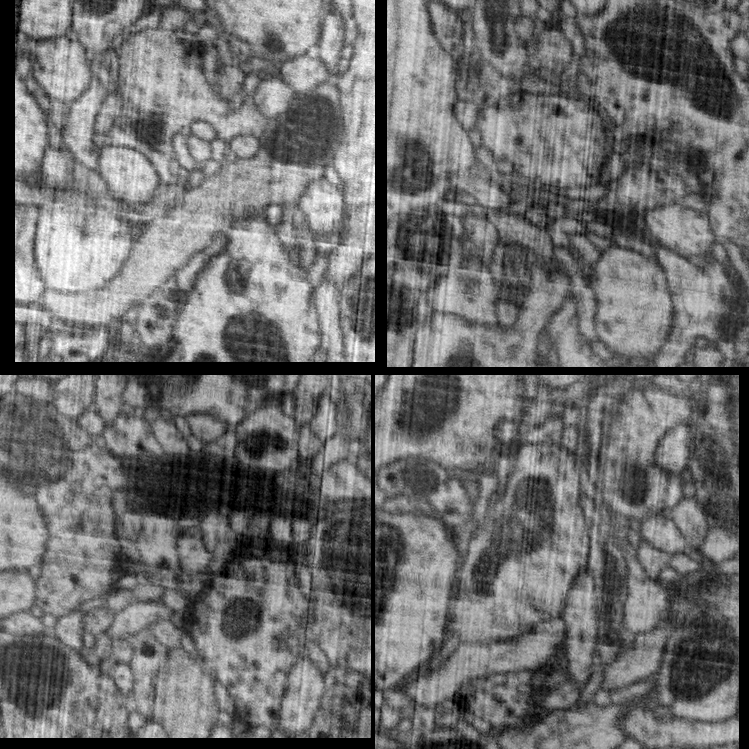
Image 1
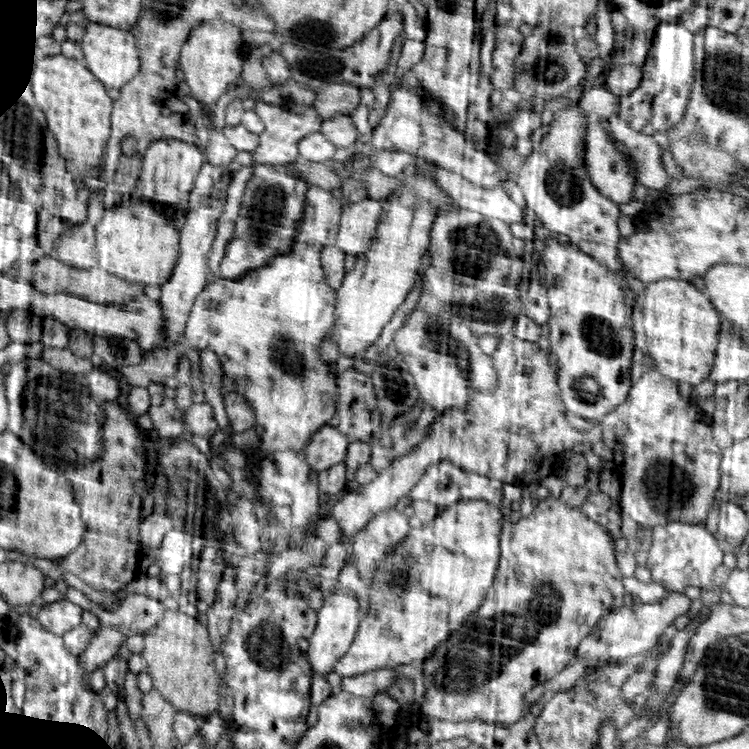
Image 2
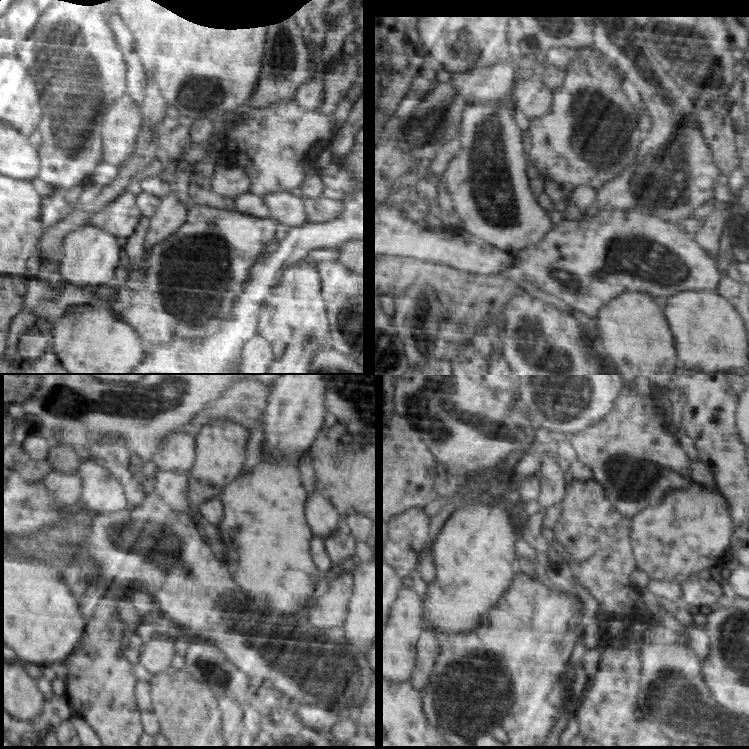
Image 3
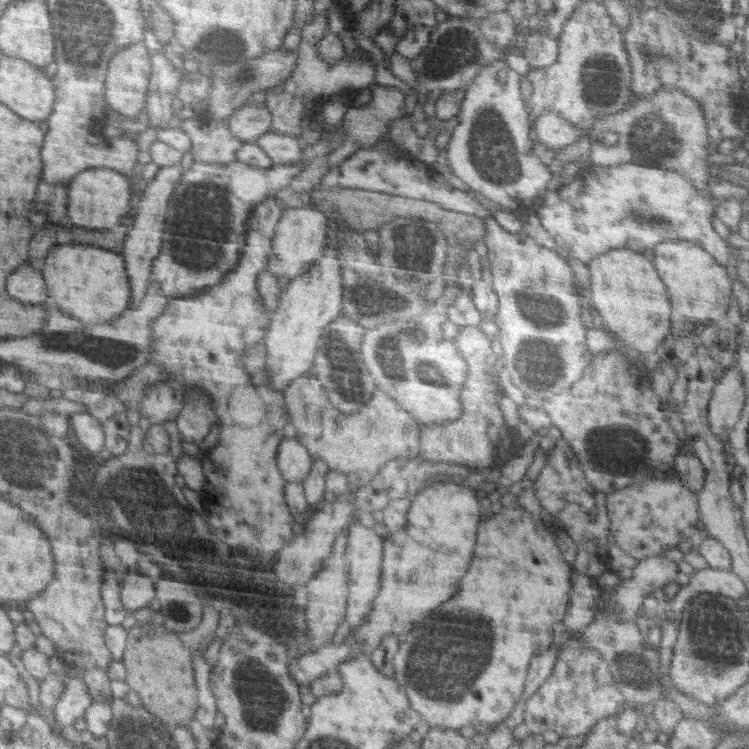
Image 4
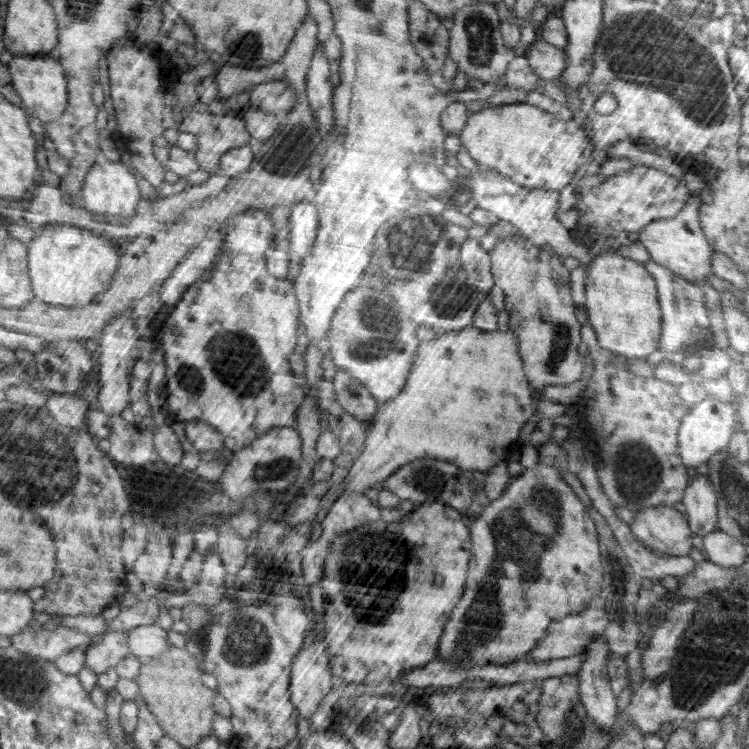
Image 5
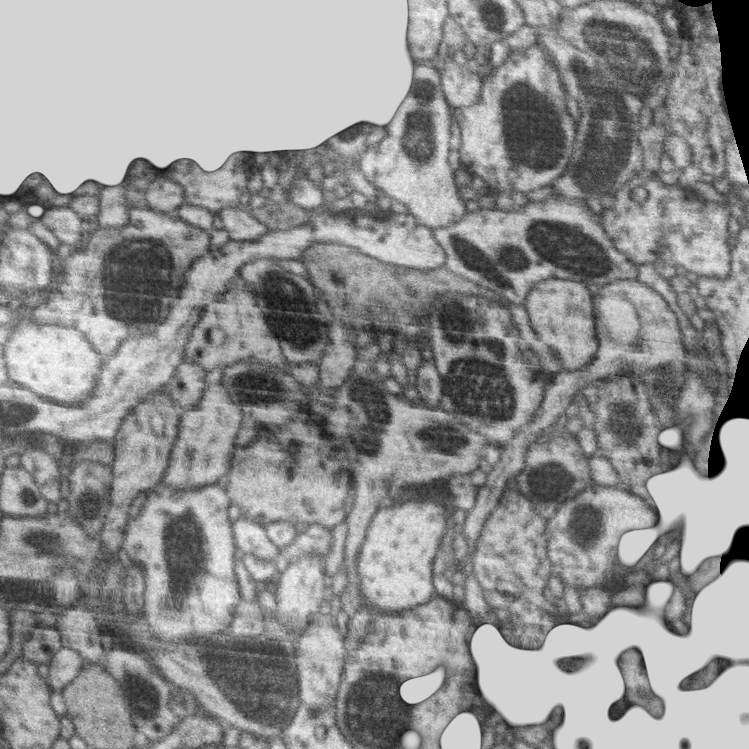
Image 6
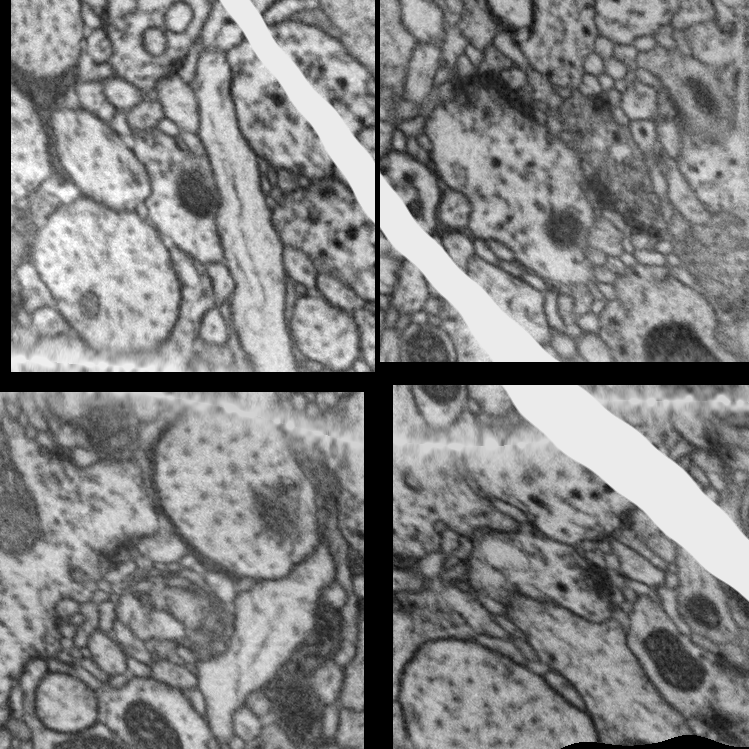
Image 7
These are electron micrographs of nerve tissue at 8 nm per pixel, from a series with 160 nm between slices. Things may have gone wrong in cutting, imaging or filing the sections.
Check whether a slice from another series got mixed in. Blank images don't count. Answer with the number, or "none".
7

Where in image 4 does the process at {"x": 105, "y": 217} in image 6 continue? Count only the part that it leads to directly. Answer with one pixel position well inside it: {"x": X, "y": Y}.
{"x": 143, "y": 244}

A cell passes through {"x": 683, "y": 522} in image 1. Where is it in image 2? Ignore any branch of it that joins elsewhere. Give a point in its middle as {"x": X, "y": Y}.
{"x": 734, "y": 522}

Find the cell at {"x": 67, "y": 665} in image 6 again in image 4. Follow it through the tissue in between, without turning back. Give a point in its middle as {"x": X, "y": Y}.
{"x": 137, "y": 592}

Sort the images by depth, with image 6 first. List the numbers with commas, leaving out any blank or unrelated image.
6, 3, 4, 2, 5, 1

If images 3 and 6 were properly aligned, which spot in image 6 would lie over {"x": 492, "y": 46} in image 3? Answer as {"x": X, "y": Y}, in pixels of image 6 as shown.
{"x": 424, "y": 36}

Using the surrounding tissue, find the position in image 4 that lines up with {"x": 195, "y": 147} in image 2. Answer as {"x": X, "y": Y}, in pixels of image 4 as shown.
{"x": 126, "y": 171}

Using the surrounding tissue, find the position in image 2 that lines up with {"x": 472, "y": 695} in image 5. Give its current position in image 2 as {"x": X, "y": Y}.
{"x": 484, "y": 705}

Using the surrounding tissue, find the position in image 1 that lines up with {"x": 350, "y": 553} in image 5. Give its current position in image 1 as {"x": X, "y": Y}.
{"x": 346, "y": 542}

